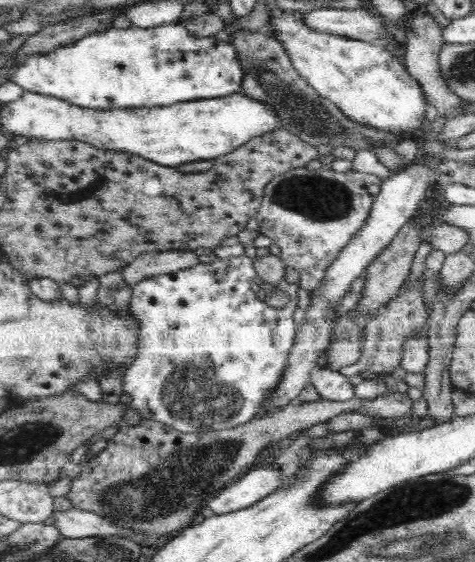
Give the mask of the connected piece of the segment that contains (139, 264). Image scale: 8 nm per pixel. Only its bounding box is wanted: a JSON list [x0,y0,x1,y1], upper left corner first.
[122,251,199,286]

